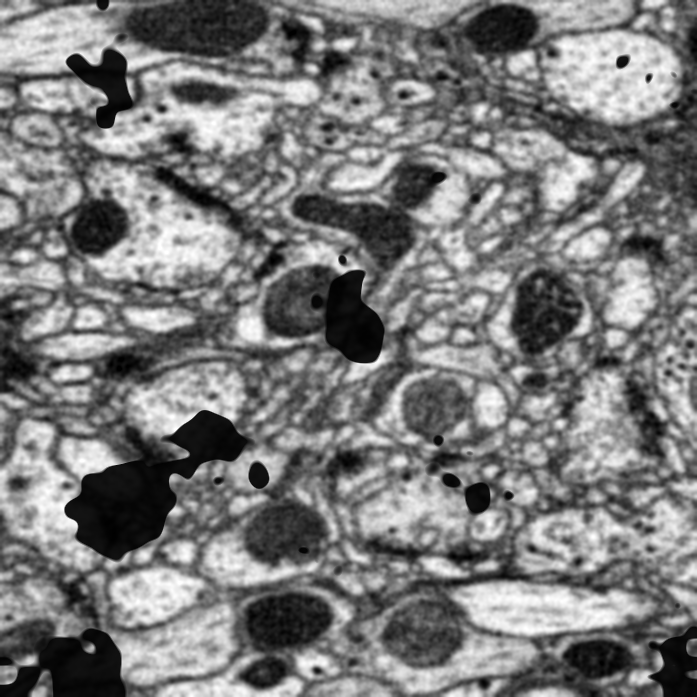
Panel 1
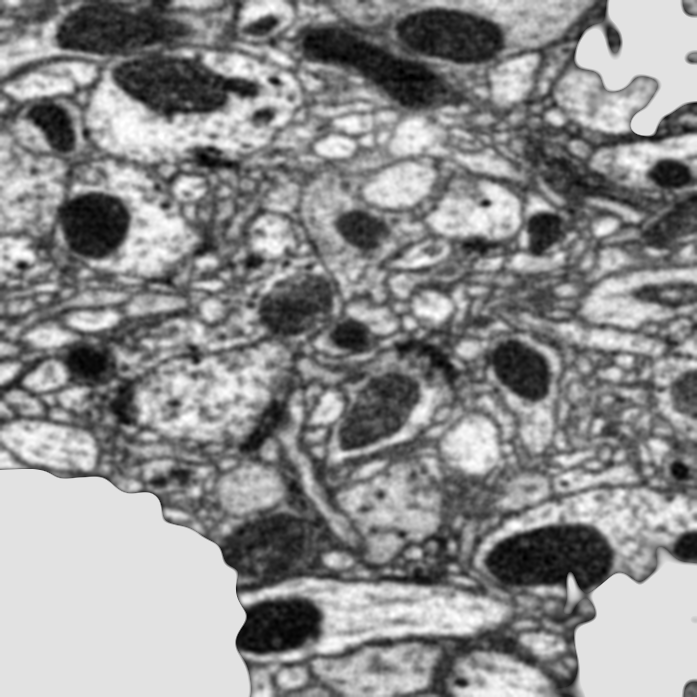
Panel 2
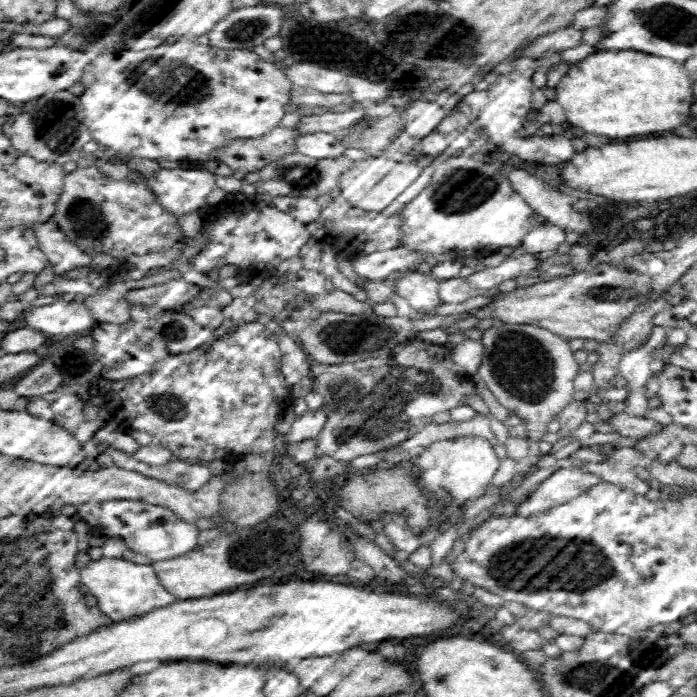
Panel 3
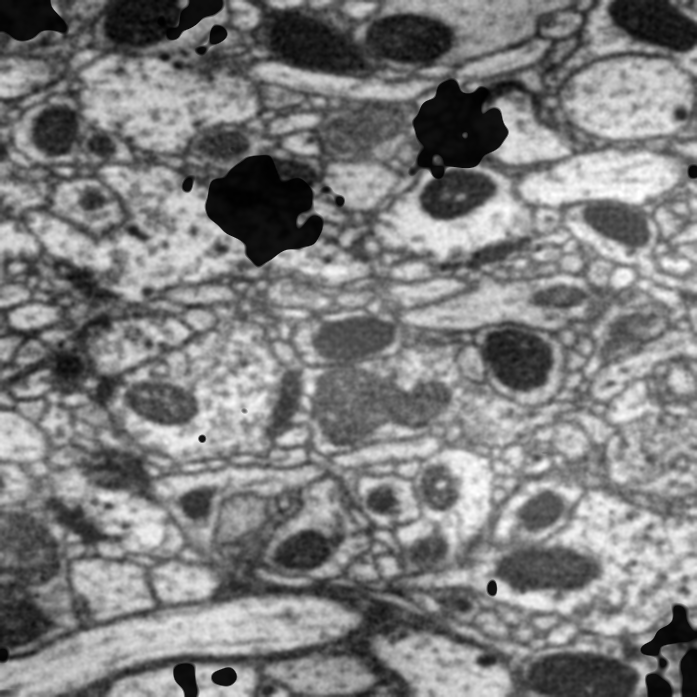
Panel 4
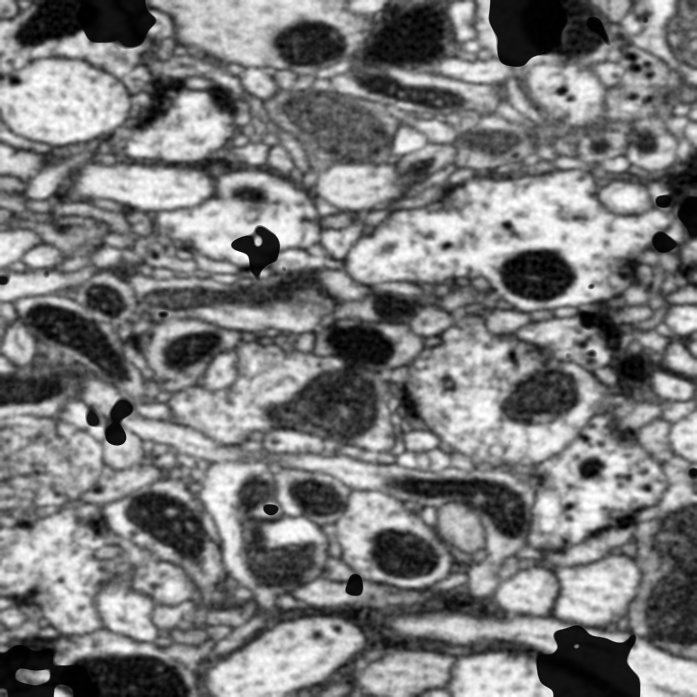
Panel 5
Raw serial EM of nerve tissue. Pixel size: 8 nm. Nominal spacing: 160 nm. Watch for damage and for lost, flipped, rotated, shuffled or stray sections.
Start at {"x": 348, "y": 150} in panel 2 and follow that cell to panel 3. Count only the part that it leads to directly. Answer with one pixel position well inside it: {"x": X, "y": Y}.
{"x": 318, "y": 146}

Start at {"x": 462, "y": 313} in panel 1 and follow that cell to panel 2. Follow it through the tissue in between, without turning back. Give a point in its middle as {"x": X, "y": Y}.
{"x": 431, "y": 305}

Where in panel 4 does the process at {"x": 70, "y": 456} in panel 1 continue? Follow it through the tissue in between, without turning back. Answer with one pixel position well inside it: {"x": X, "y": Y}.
{"x": 0, "y": 432}

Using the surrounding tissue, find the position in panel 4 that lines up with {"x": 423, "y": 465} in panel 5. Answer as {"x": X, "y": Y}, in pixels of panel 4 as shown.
{"x": 273, "y": 465}

